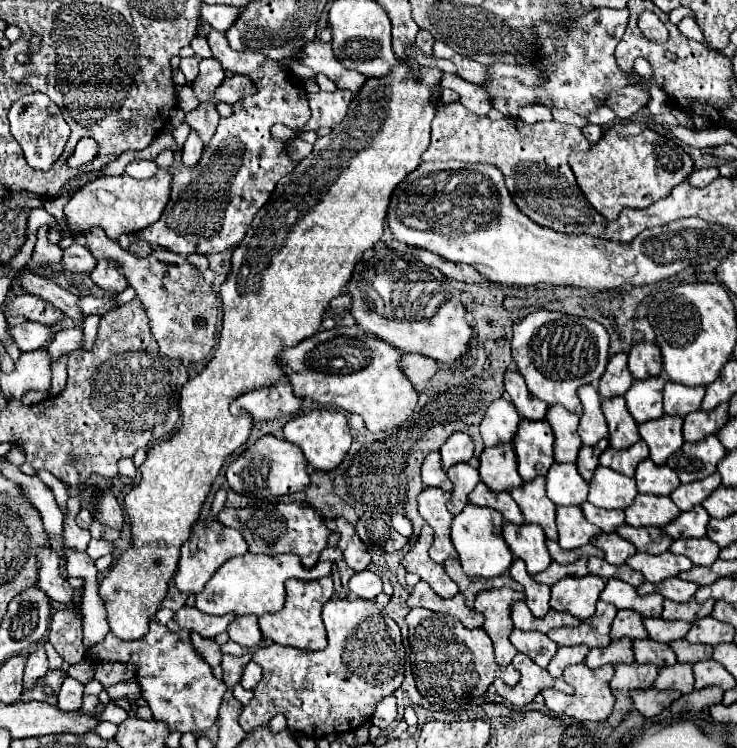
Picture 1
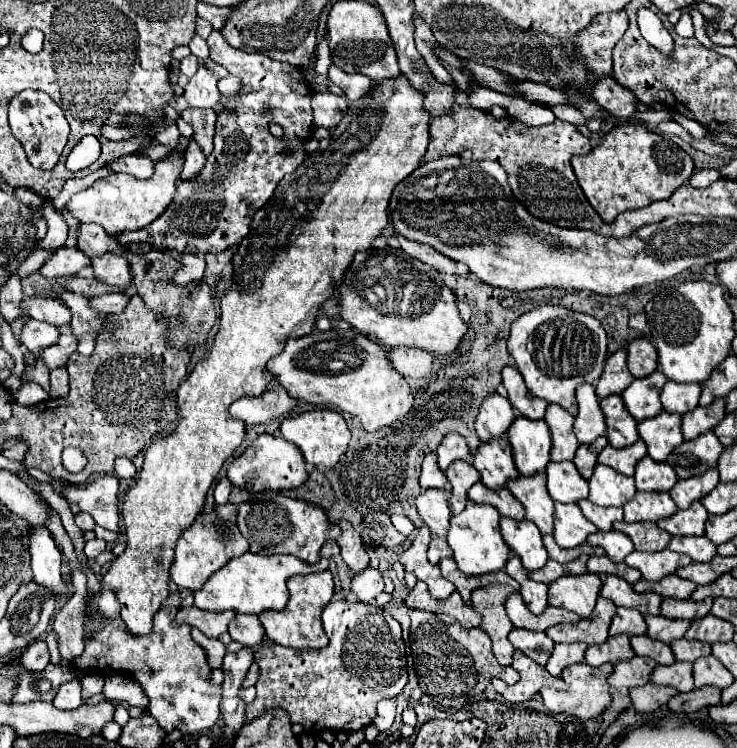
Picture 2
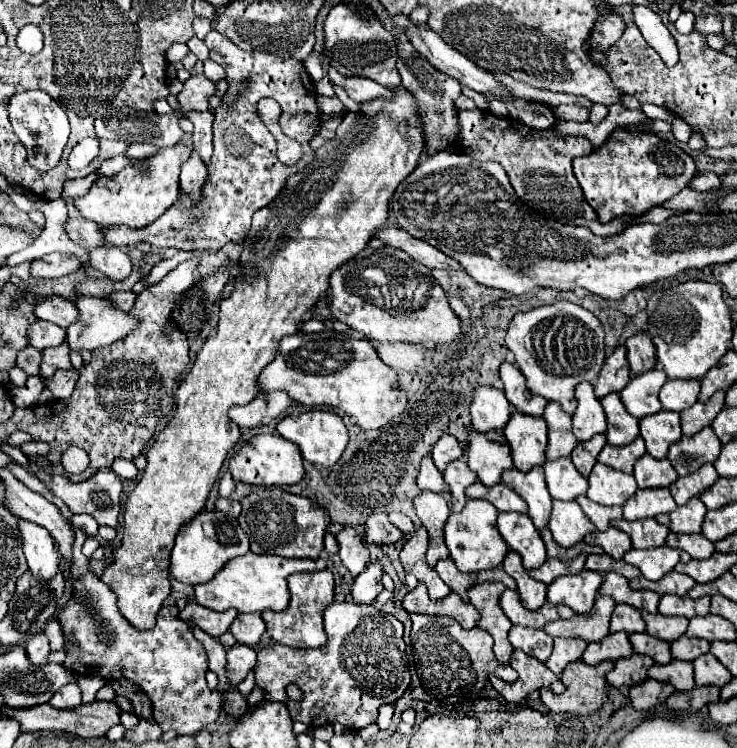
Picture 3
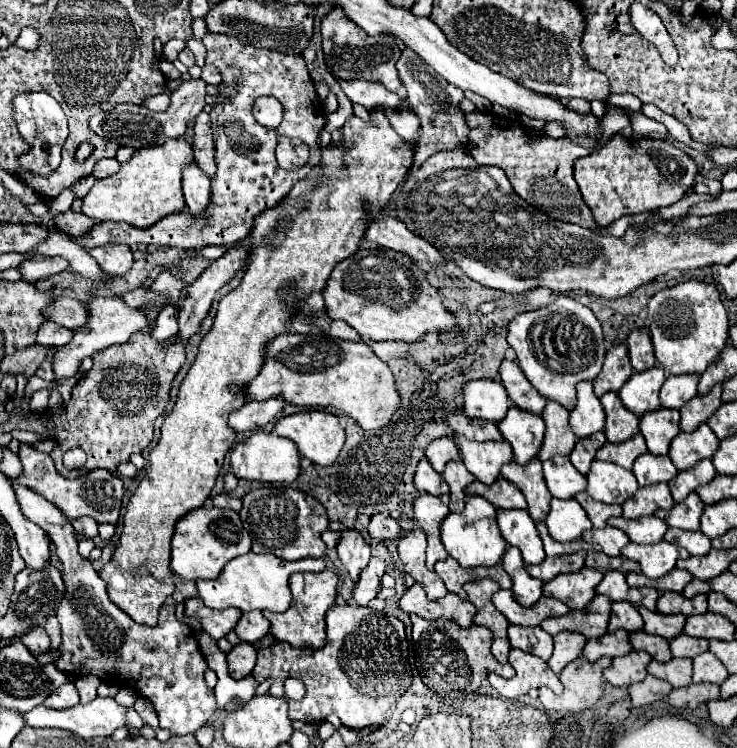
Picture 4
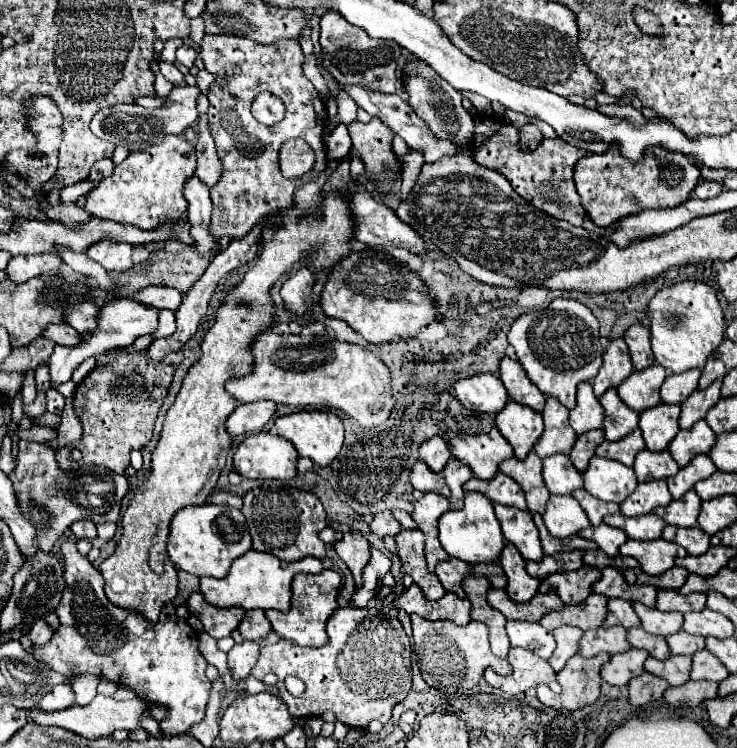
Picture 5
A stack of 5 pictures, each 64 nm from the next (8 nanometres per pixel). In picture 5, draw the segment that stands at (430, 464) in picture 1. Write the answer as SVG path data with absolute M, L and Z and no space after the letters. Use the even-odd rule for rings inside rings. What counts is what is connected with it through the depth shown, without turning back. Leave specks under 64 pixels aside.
M418 460L414 464L414 470L410 472L410 482L420 492L434 492L434 494L442 494L442 496L450 494L448 486L446 486L446 480L442 478L442 474L432 472L422 460Z

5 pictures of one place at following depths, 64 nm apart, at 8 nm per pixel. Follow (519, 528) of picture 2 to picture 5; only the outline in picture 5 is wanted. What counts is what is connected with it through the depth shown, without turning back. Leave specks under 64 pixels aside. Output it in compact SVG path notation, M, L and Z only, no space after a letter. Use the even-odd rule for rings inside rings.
M496 506L496 518L500 520L504 538L520 550L524 560L540 562L544 558L538 528L528 510L518 510L514 506Z

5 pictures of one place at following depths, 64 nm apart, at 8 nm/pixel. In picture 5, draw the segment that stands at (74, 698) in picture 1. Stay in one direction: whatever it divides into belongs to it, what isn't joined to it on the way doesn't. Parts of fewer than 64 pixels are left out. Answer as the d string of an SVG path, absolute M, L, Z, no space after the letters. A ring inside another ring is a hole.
M58 684L54 686L52 692L48 692L42 700L40 700L40 708L46 712L54 712L54 710L64 710L74 706L74 692L70 684Z

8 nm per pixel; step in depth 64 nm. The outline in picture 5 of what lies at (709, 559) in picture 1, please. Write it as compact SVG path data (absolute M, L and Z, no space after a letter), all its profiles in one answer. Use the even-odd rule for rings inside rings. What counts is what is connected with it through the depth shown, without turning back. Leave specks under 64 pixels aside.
M666 526L664 532L662 532L662 538L668 540L668 542L680 544L692 556L700 556L700 554L704 554L710 548L710 536L706 536L700 528Z

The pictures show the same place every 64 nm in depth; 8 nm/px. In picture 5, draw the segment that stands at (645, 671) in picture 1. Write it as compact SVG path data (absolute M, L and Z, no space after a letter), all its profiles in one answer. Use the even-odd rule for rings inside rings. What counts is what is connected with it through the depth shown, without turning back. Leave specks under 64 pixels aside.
M630 648L628 652L614 654L606 666L602 666L602 678L612 686L626 686L632 678L644 672L646 650Z

